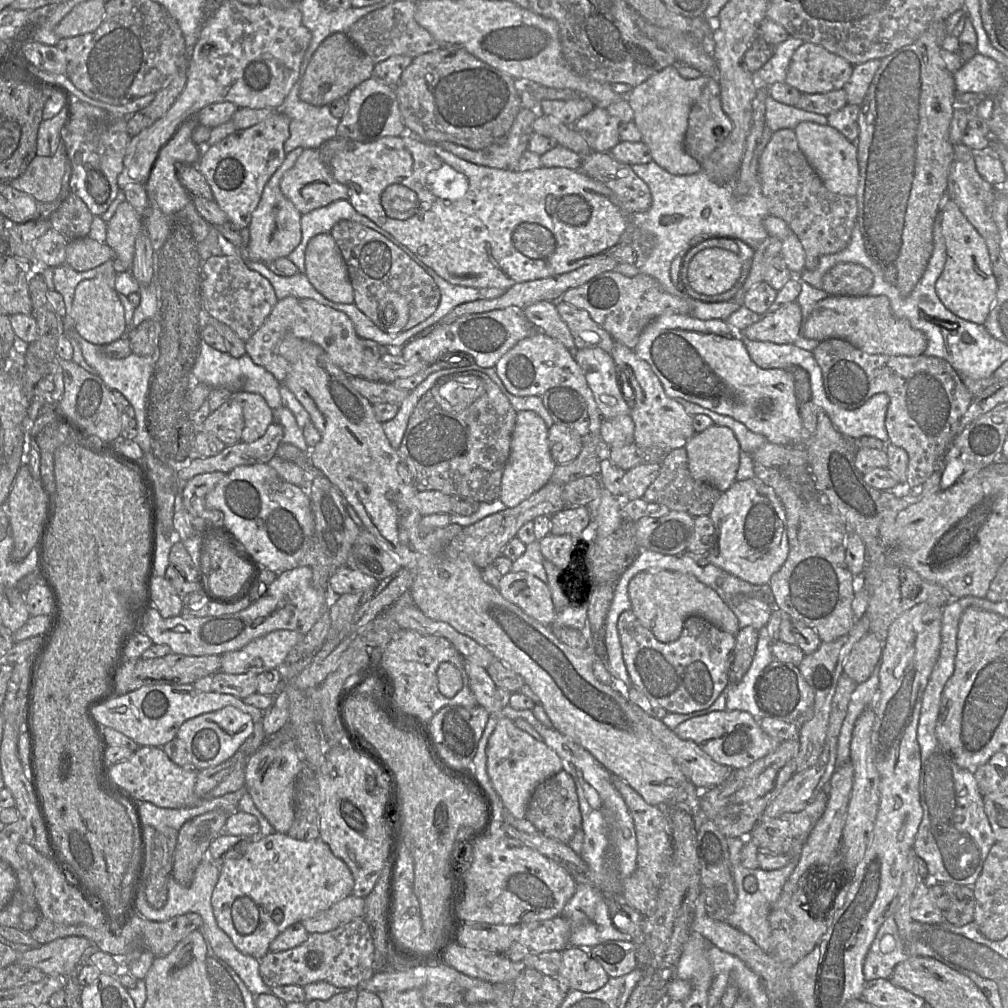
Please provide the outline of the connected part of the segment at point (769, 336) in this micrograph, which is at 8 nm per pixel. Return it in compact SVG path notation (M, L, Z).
M797 301L786 304L742 331L744 337L753 341L793 344L800 335L802 311Z

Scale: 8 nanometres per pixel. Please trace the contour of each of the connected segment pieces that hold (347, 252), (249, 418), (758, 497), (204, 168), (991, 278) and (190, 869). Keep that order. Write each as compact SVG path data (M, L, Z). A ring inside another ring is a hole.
M340 220L330 230L341 255L346 263L349 279L353 288L356 307L366 315L379 329L389 334L406 331L430 317L437 309L440 302L440 290L433 278L416 264L405 252L377 231L352 220ZM387 292L400 294L408 305L408 321L403 328L386 329L379 318L379 302Z
M236 392L232 393L231 398L237 400L243 408L244 428L241 441L244 443L256 441L273 423L272 409L257 393Z
M757 477L735 481L715 502L709 517L715 527L709 563L750 584L769 583L789 553L786 515L775 491Z
M273 112L262 122L237 130L211 147L204 147L201 153L196 168L210 185L214 201L239 230L249 226L265 185L284 161L283 147L289 137L289 125L287 115Z
M950 199L943 202L939 221L946 246L946 261L935 284L936 293L942 304L953 314L983 325L994 304L998 283L985 241Z
M213 810L187 821L180 828L171 876L181 886L191 884L197 866L211 842L223 832L230 814Z

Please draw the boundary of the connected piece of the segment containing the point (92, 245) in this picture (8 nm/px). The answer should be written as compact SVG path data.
M89 237L69 240L65 249L65 264L76 271L87 271L114 259L116 253L111 247Z

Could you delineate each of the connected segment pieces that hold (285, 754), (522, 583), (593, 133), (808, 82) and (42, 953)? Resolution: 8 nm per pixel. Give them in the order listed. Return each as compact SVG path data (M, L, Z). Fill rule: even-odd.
M265 743L254 752L245 768L245 786L257 809L278 833L287 834L294 817L294 782L304 766L298 749L277 749Z
M508 572L499 580L498 590L511 603L545 626L556 619L551 592L546 583L526 572Z
M596 105L573 127L586 141L591 151L609 153L620 142L620 124L618 118L607 112L606 107Z
M807 42L794 52L784 83L801 93L827 93L842 89L853 68L844 58Z
M85 937L59 938L20 954L14 964L37 968L46 976L63 977L75 969L80 971L81 956L91 945L94 944Z

